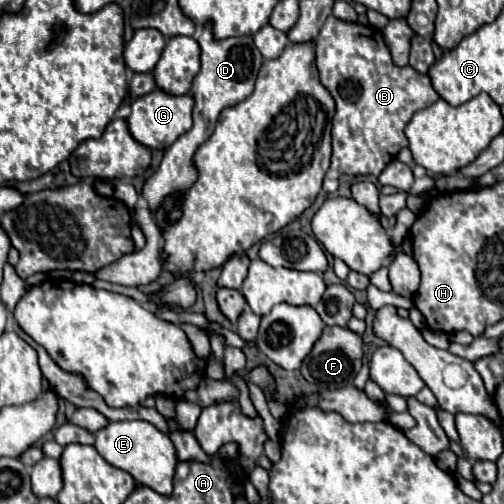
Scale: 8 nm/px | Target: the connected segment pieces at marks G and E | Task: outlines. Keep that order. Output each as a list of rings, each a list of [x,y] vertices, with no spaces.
[[[154,89],[138,99],[132,101],[132,113],[128,117],[130,133],[136,141],[150,149],[166,149],[170,147],[182,133],[186,133],[192,127],[192,107],[194,99],[192,95],[172,95],[162,89]]]
[[[110,421],[104,429],[96,433],[94,447],[110,465],[130,473],[136,483],[146,485],[160,495],[172,493],[172,477],[178,463],[176,449],[170,437],[158,431],[148,421]]]

